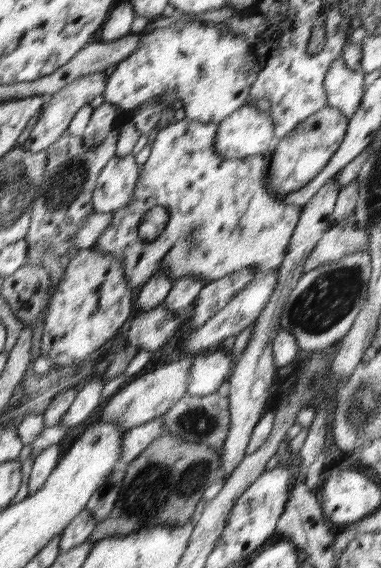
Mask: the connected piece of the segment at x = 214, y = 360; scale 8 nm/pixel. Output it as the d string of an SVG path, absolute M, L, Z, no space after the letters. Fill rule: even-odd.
M212 349L193 357L191 375L188 377L187 394L191 396L213 395L232 368L231 349Z

